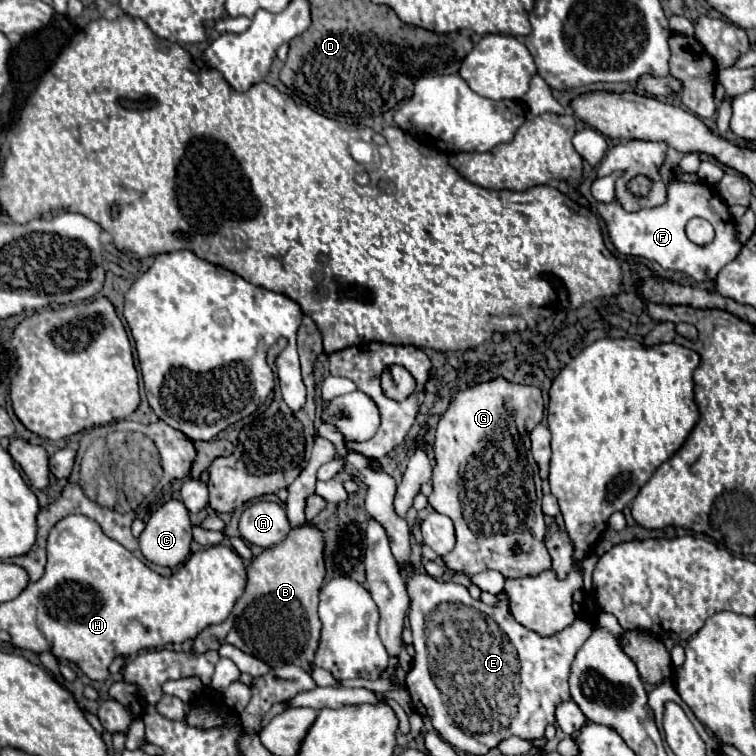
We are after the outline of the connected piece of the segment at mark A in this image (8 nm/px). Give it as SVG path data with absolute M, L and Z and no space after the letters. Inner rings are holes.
M260 500L252 502L242 512L238 530L244 542L260 548L272 548L288 536L290 524L284 506L280 506L278 502Z

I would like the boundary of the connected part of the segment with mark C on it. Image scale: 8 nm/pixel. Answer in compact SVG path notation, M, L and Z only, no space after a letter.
M168 500L162 506L158 506L150 514L138 542L140 542L142 554L148 562L158 564L158 566L168 566L168 568L182 564L190 554L190 542L192 542L192 526L190 526L186 506L178 500Z

